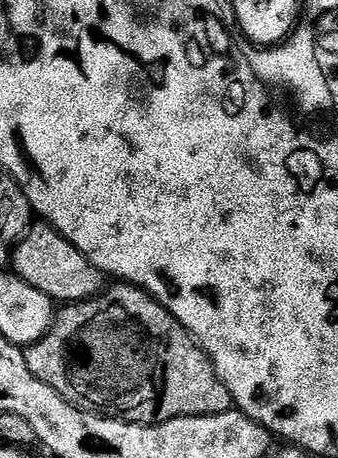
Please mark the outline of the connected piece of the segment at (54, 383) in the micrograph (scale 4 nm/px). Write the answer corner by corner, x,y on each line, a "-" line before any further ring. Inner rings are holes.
129,284
110,285
102,290
100,296
89,298
84,302
71,302
63,305
60,313
55,317
54,323
50,325
50,331
35,346
25,347
26,363
32,376
36,376
36,380
48,384
48,388
60,392
60,396
78,410
83,410
89,414
101,414
103,418
119,418
122,422
133,422
135,426
159,426
162,422
167,422
173,418
216,416
228,412
234,406
232,396
220,380
212,360
207,356
206,351
190,337
190,333
145,290

